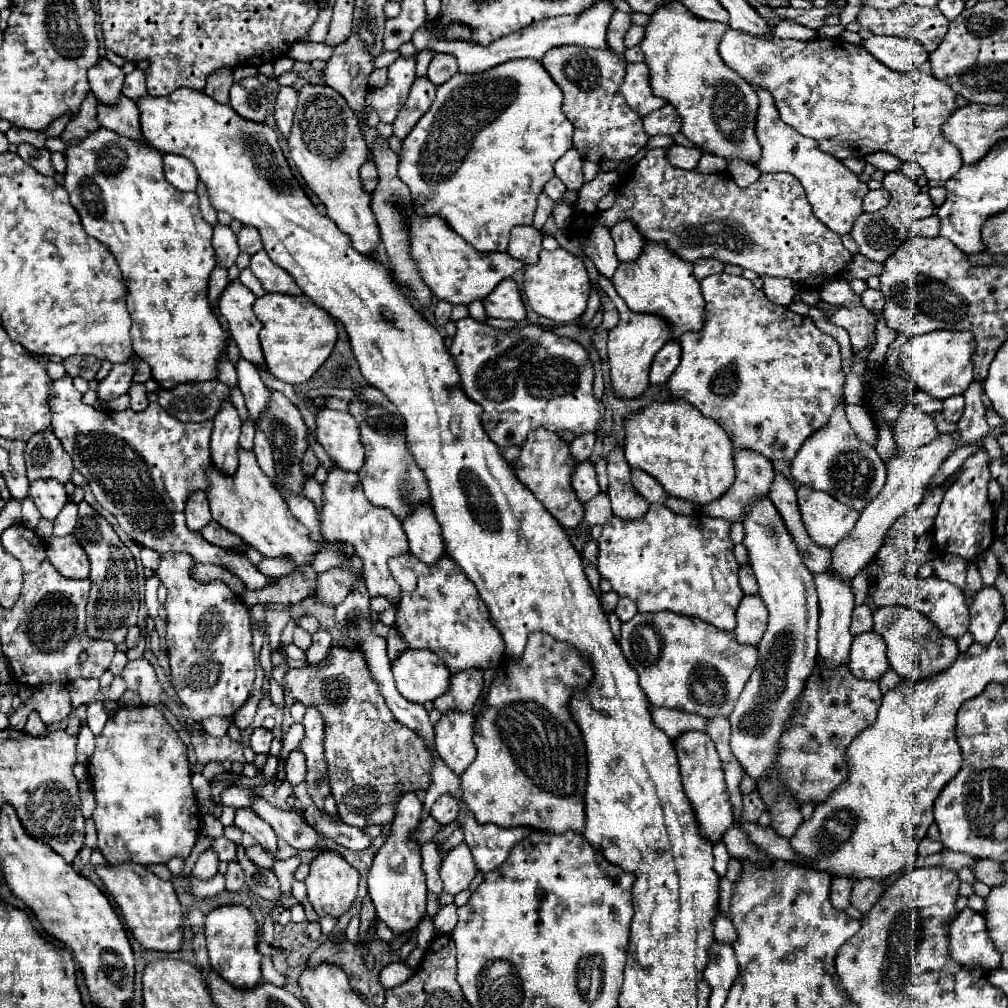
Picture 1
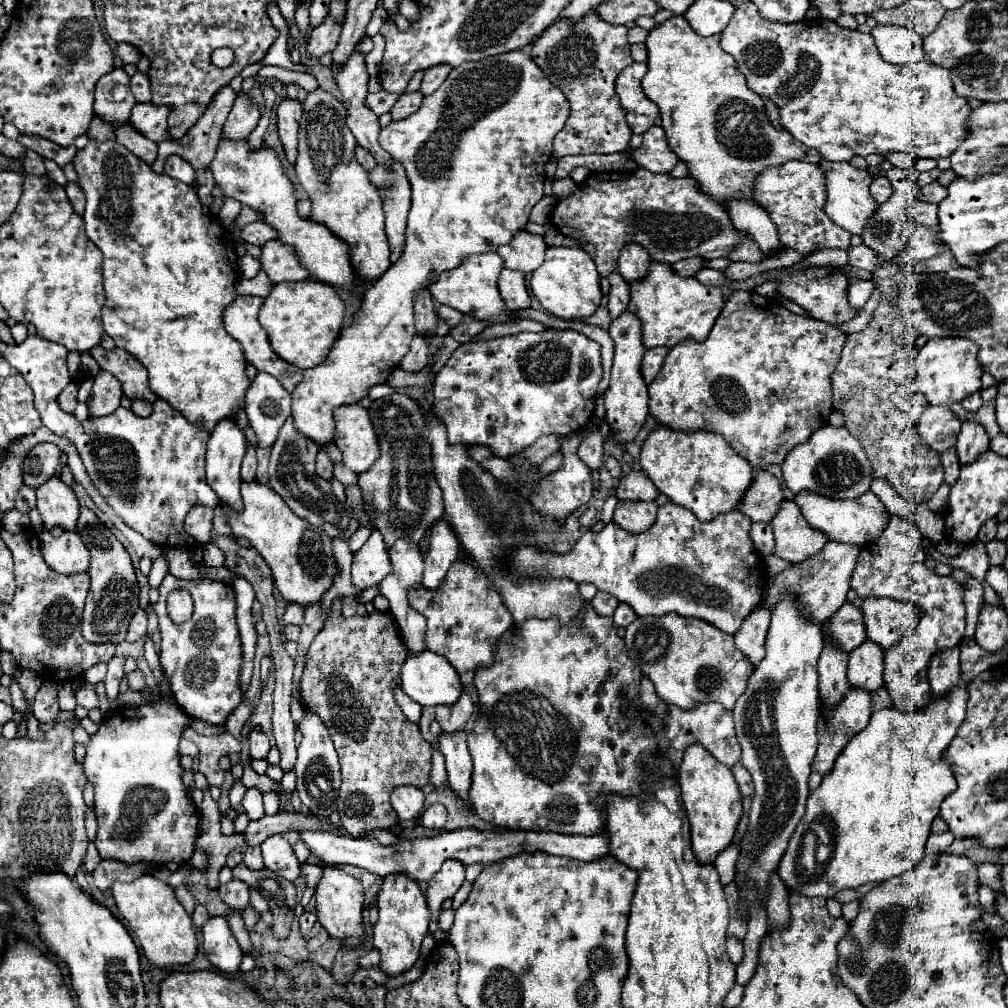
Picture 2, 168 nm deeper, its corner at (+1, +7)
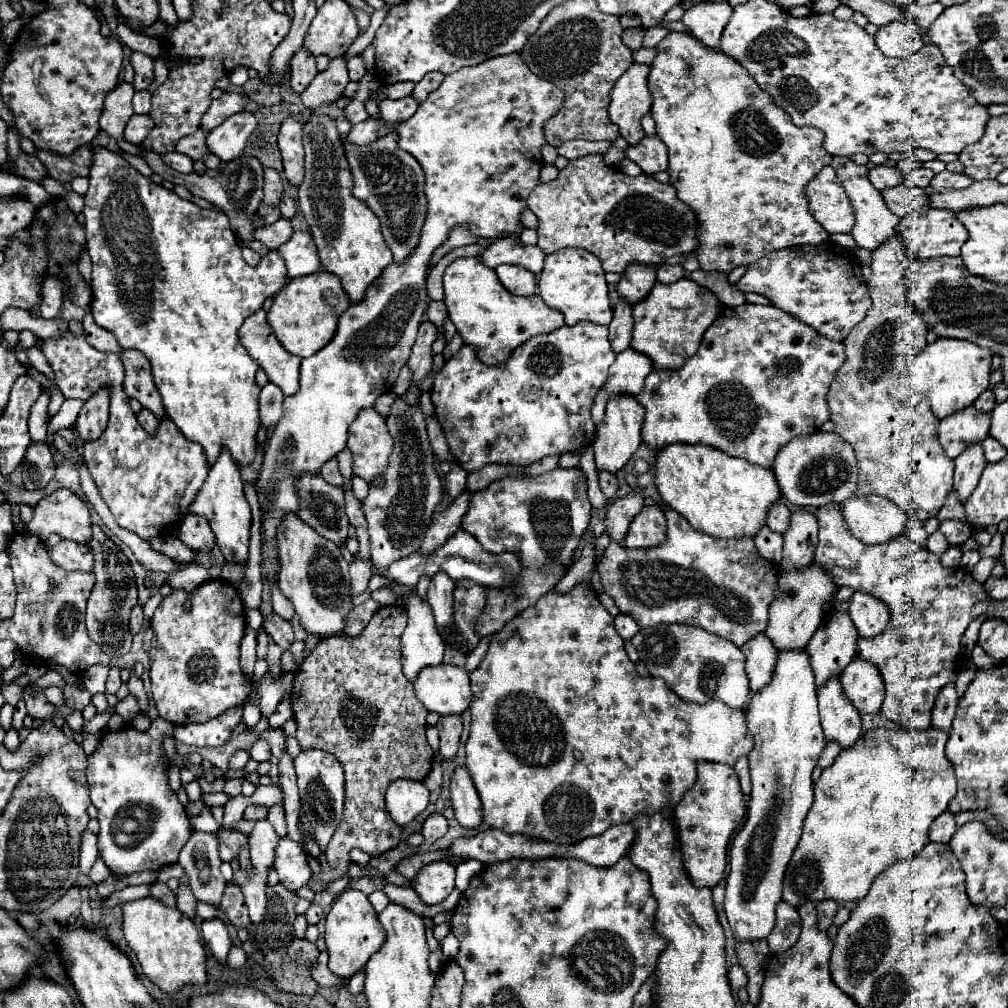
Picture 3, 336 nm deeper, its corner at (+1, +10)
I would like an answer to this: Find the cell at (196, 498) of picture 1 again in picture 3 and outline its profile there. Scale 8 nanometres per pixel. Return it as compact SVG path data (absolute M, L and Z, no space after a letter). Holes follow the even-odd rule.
M188 513L184 517L178 537L190 549L196 549L196 551L202 551L202 553L208 553L214 547L214 541L216 541L208 519L202 517L202 515L194 515L194 513L192 515Z

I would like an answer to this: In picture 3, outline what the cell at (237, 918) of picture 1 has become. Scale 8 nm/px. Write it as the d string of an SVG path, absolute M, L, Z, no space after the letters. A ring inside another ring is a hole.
M210 919L202 923L202 941L204 945L210 949L210 953L214 955L214 959L222 965L226 965L228 959L228 951L232 947L232 939L228 935L226 923L220 919Z

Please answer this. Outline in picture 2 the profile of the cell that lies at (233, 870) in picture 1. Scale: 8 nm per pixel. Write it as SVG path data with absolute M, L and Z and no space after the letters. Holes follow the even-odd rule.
M232 878L226 884L222 884L218 888L218 894L220 894L222 902L228 904L228 908L232 908L232 910L240 910L242 912L250 904L248 886L242 880L236 880L236 878Z

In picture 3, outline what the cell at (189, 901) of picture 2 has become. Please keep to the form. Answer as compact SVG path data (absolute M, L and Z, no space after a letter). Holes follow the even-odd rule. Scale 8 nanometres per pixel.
M156 881L156 883L152 885L150 895L156 897L156 899L160 899L160 901L162 901L164 905L168 905L168 907L176 907L176 895L174 895L174 891L172 891L166 883L162 883L162 881Z

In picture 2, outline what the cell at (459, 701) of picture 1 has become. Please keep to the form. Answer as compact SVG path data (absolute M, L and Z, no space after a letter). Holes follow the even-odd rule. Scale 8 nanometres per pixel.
M462 692L460 700L454 706L436 706L436 722L442 726L444 734L454 734L462 730L474 710L468 692Z

